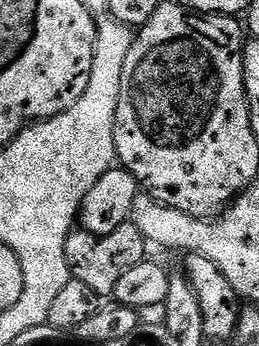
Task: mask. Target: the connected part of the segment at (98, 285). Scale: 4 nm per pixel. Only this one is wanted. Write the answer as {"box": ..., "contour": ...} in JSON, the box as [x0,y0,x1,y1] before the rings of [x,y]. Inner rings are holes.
{"box":[65,221,147,296],"contour":[[[132,221],[124,222],[115,232],[107,232],[107,236],[95,236],[80,228],[70,230],[65,241],[65,255],[70,278],[79,280],[79,284],[87,284],[91,292],[99,296],[112,296],[119,284],[119,279],[135,268],[135,264],[146,261],[147,243],[143,232],[135,228]]]}

